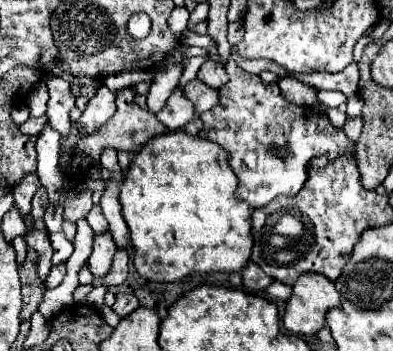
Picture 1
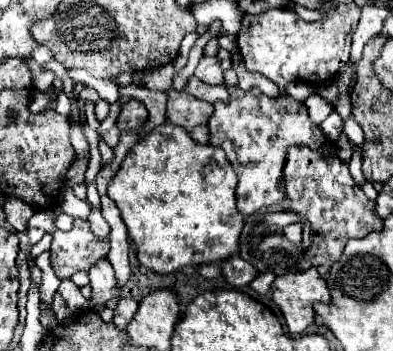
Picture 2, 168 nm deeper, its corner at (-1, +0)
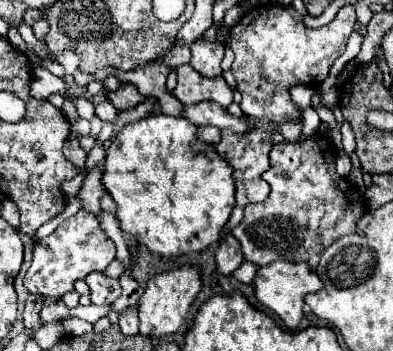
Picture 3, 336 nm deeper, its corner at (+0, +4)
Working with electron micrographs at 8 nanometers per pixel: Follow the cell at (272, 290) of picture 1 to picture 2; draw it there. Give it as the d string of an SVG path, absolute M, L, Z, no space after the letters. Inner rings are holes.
M261 273L253 283L251 283L251 287L259 293L259 295L267 295L269 291L271 291L271 283L275 281L275 275L273 273Z

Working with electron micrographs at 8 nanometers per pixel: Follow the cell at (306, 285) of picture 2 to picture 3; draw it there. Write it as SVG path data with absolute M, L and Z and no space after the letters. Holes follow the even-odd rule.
M272 261L270 265L264 265L258 269L254 277L254 295L256 299L274 311L288 329L296 329L296 325L302 319L302 305L304 305L304 295L310 291L320 291L322 281L314 271L310 271L304 263L292 263L292 261Z

